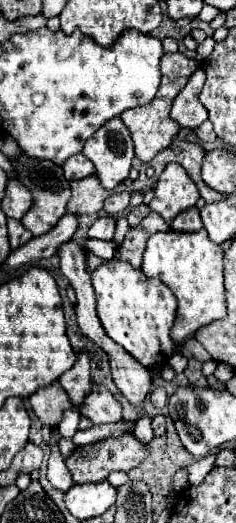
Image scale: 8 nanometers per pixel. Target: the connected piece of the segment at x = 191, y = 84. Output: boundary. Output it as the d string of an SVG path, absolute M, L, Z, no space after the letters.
M197 68L195 74L189 78L187 86L173 100L171 118L175 118L175 122L179 122L183 128L195 130L197 126L201 126L207 120L207 110L203 108L203 104L197 98L203 84L205 84L205 70Z

